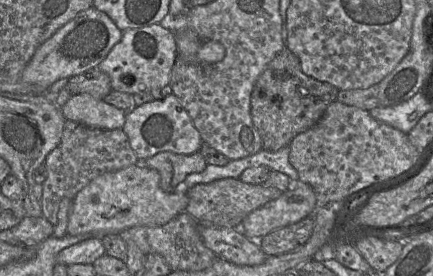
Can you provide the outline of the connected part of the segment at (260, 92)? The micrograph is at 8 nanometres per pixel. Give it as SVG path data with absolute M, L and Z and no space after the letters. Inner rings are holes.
M284 48L266 65L251 93L251 118L254 127L261 136L263 149L276 152L288 146L293 138L307 131L320 120L327 107L337 100L339 91L338 88L327 82L321 82L305 75L302 72L298 57Z

